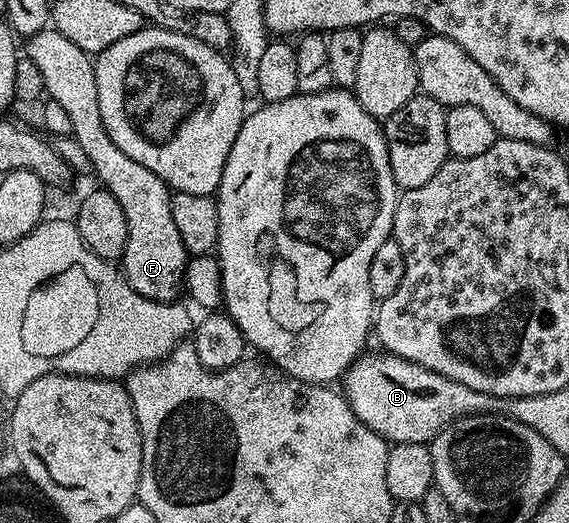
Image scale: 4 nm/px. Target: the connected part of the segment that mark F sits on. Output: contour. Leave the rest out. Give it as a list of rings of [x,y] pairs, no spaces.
[[[45,29],[36,35],[27,36],[26,43],[28,43],[26,58],[34,61],[34,65],[38,65],[38,69],[42,72],[47,98],[58,101],[58,105],[62,105],[62,110],[70,116],[71,138],[76,139],[81,153],[88,158],[93,173],[100,178],[99,186],[109,191],[114,201],[122,205],[122,213],[126,213],[126,249],[122,256],[124,280],[142,297],[159,303],[177,302],[184,291],[184,266],[188,263],[190,256],[188,250],[182,245],[182,236],[178,234],[178,229],[174,226],[174,217],[170,217],[170,201],[173,192],[162,181],[162,177],[158,177],[158,173],[150,173],[146,165],[138,165],[134,157],[126,157],[126,153],[122,153],[122,149],[118,149],[118,145],[110,141],[110,133],[106,133],[102,125],[102,111],[98,109],[98,81],[93,56],[78,49],[74,41],[62,37],[62,33],[54,29]]]

